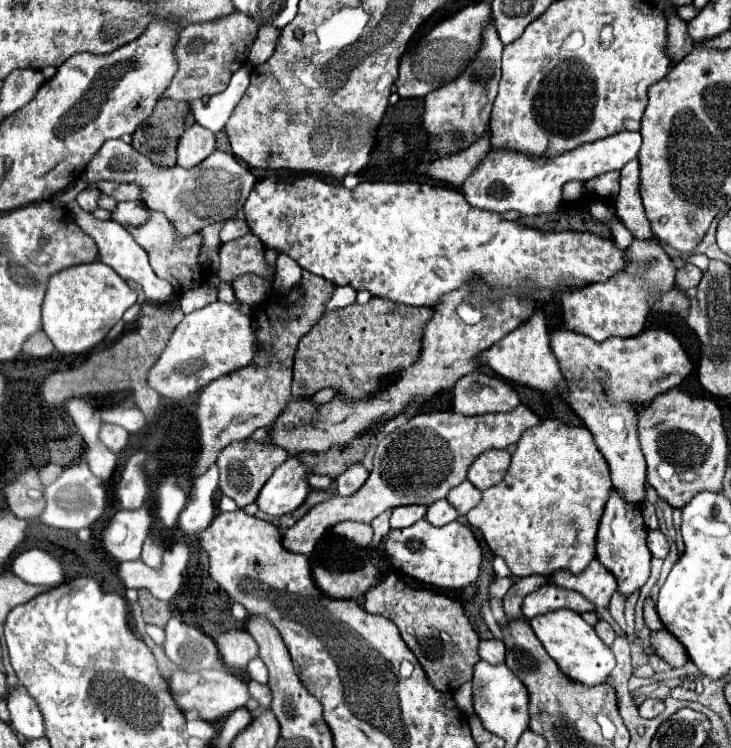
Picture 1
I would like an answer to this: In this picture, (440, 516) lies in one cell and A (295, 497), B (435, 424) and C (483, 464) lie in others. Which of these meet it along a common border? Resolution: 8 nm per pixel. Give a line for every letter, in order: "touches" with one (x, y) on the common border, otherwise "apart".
A: apart
B: touches (436, 501)
C: apart

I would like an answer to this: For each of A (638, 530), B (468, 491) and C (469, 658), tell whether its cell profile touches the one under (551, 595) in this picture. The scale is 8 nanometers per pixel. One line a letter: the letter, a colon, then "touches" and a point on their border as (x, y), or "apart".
A: apart
B: apart
C: apart

